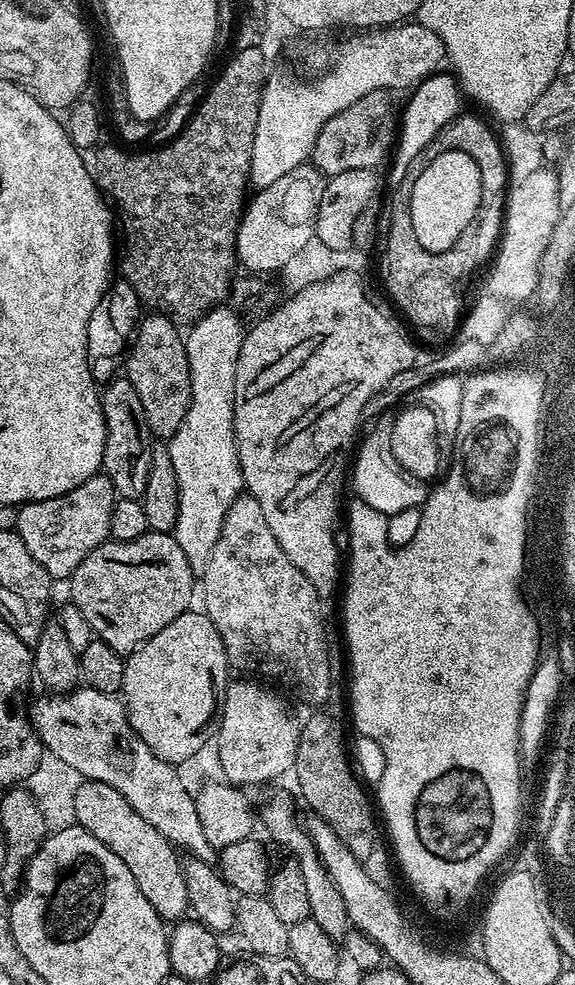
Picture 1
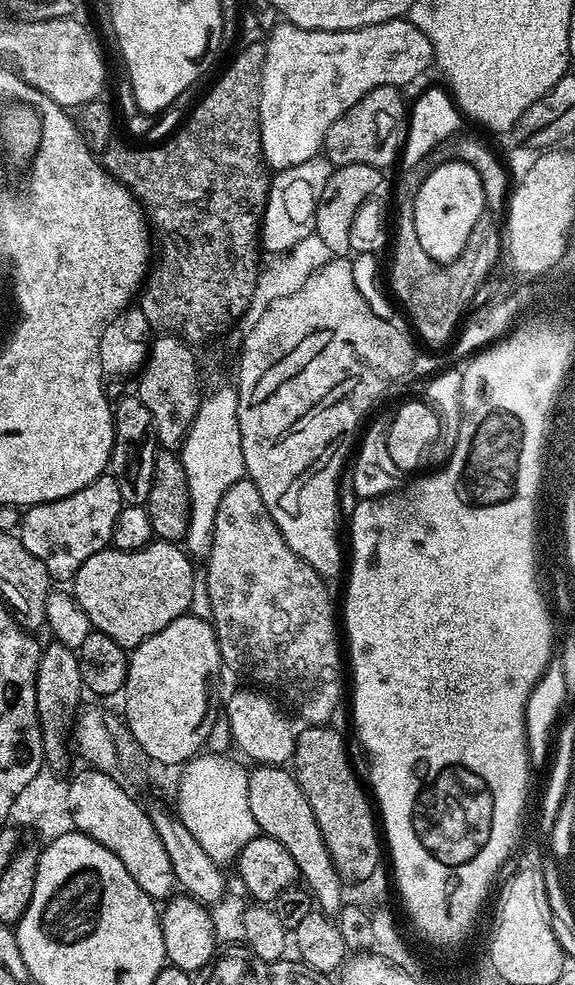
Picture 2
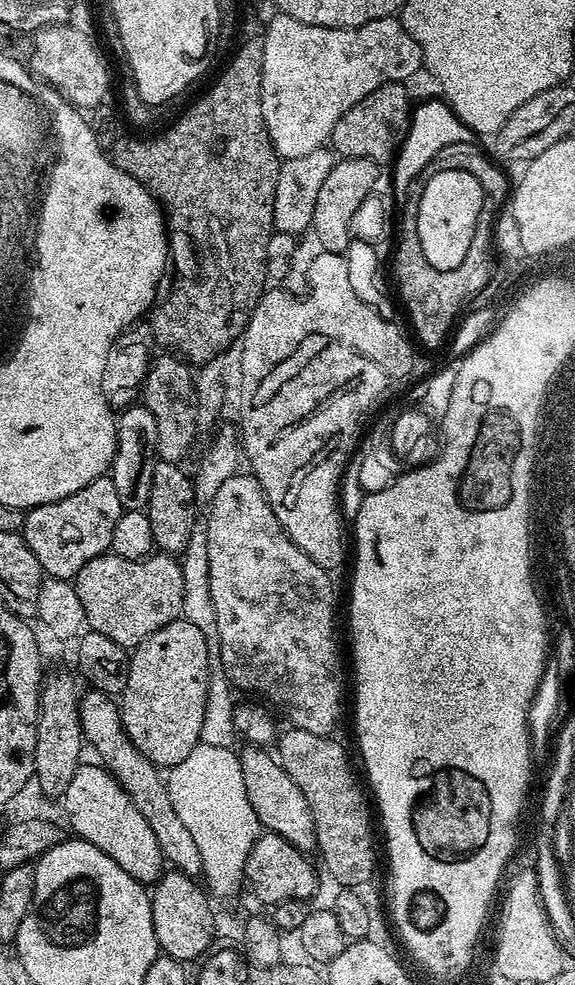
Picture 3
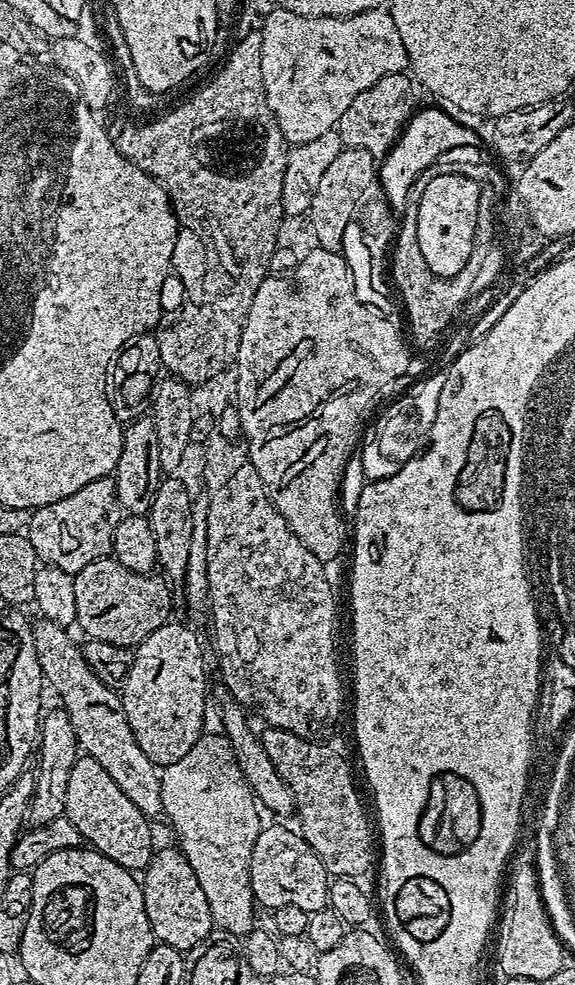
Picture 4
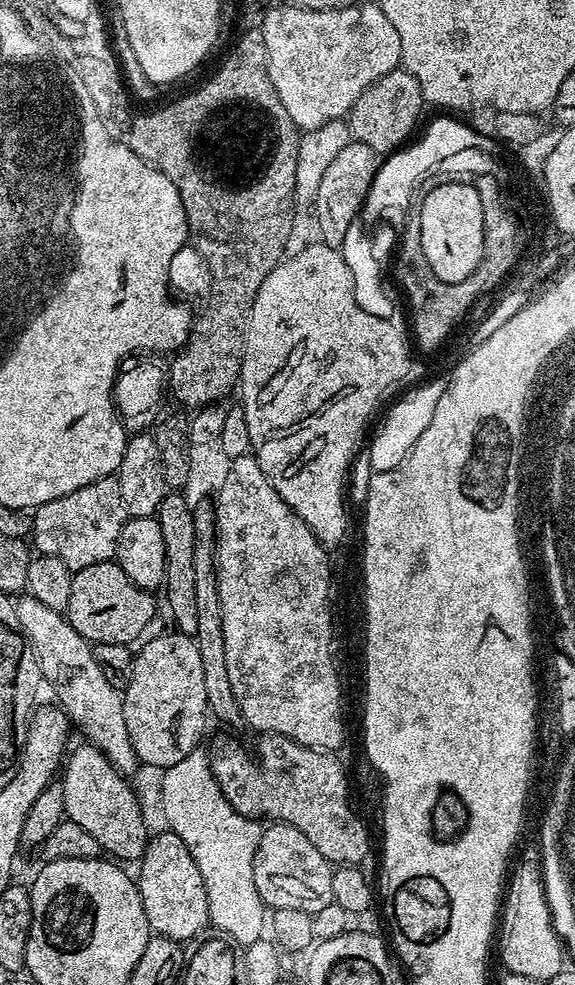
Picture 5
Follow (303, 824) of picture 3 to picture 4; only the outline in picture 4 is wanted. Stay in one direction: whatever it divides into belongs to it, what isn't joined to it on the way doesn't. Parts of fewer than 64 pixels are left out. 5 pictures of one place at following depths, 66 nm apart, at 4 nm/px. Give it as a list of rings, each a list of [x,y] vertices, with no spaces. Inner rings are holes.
[[[223,682],[217,683],[217,688],[215,685],[214,703],[221,710],[224,726],[223,735],[227,736],[228,741],[231,742],[236,761],[244,775],[244,781],[251,788],[253,797],[258,801],[259,807],[261,809],[269,808],[270,811],[277,812],[280,816],[286,815],[287,812],[291,813],[294,808],[292,787],[284,781],[282,774],[278,774],[270,754],[266,754],[264,743],[260,741],[257,729],[252,729],[252,724],[248,721],[249,713],[244,705],[239,704],[232,697],[232,692]]]

